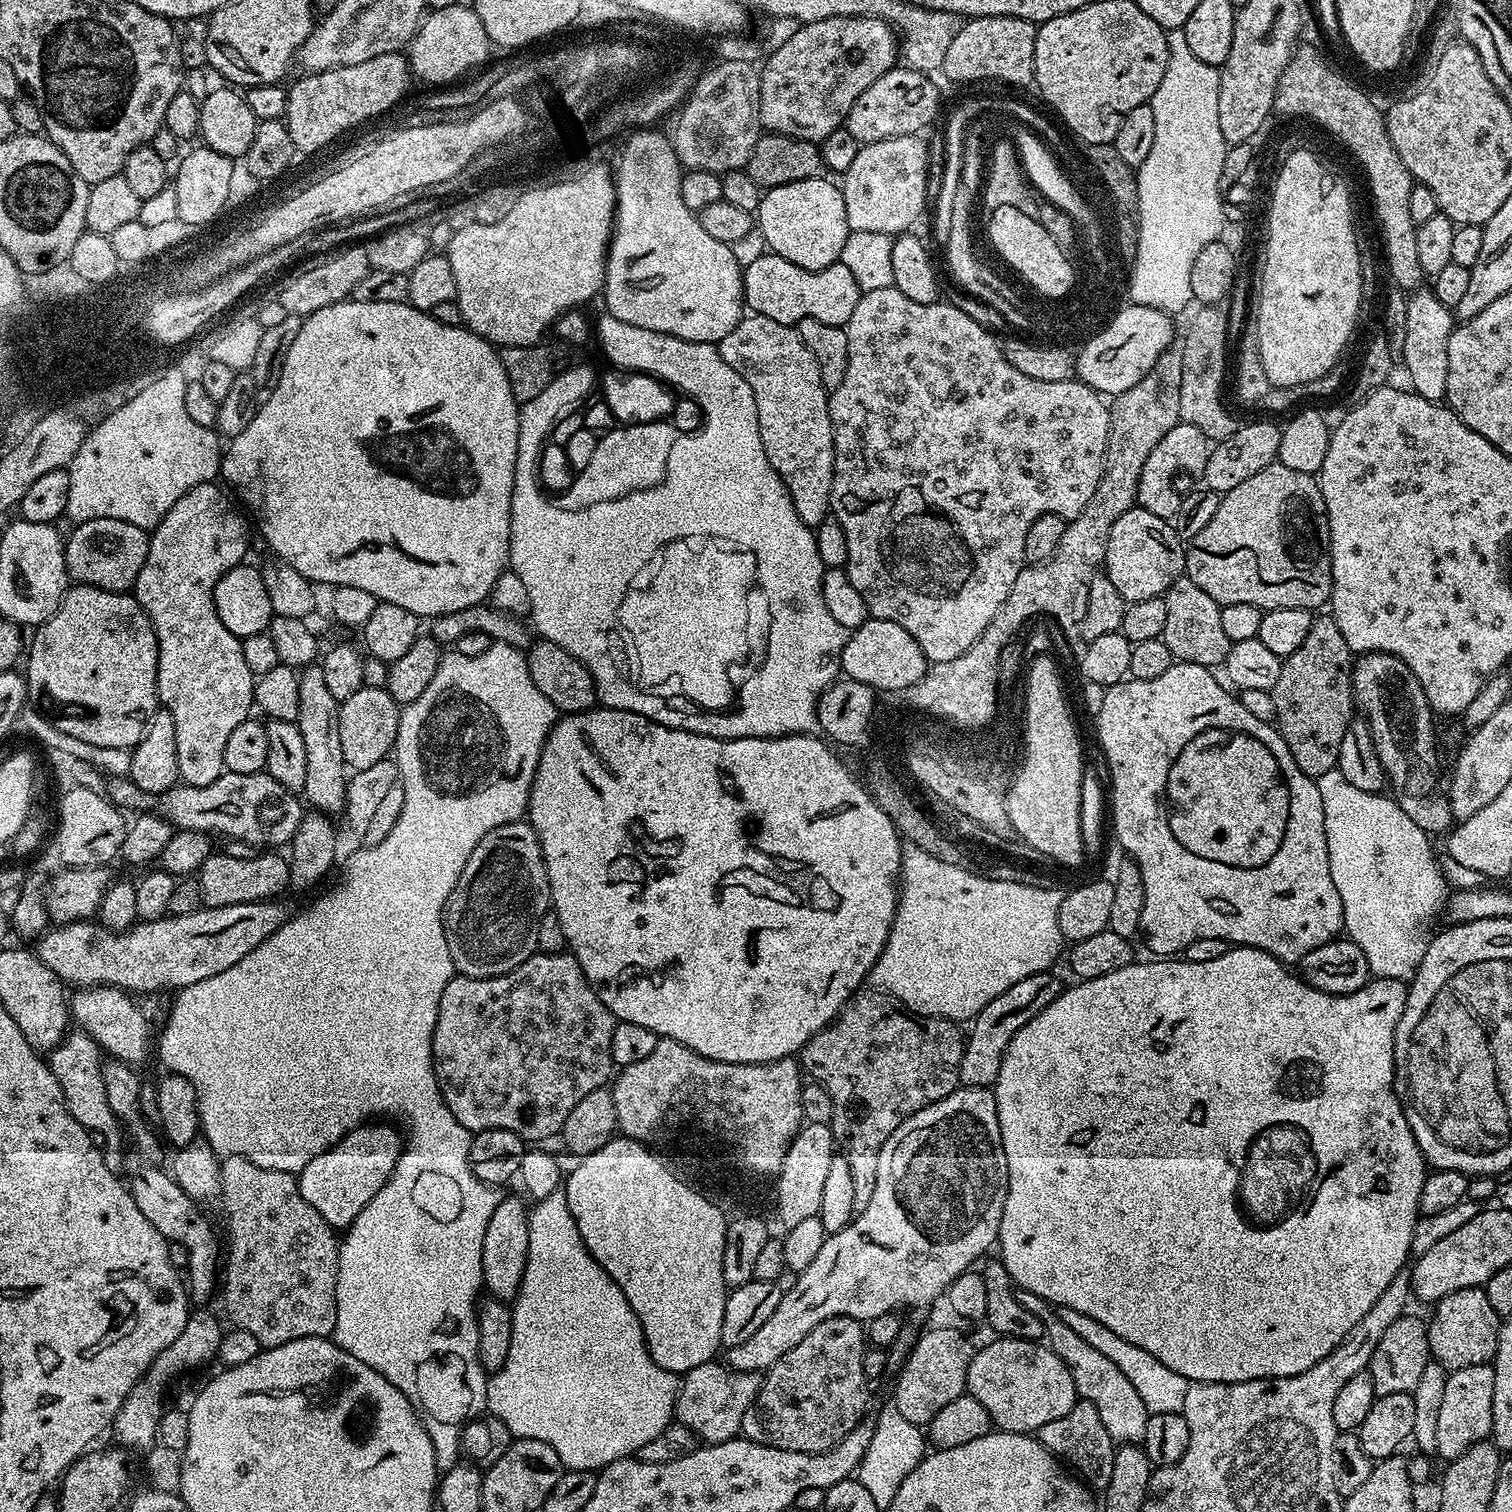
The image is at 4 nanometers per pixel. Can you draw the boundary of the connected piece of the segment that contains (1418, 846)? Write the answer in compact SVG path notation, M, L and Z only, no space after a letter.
M1334 767L1326 774L1315 777L1318 786L1318 794L1322 794L1322 814L1324 815L1324 829L1326 830L1326 846L1330 854L1330 878L1334 878L1334 886L1338 889L1338 898L1342 898L1342 914L1344 915L1343 931L1347 939L1352 940L1366 954L1369 973L1373 977L1381 980L1402 980L1411 981L1415 976L1418 966L1424 957L1424 951L1428 948L1430 931L1428 932L1428 923L1436 915L1445 911L1450 887L1444 881L1444 872L1440 869L1440 864L1436 861L1436 856L1432 853L1432 844L1429 833L1423 832L1422 829L1406 815L1403 803L1397 802L1391 795L1381 794L1378 792L1367 792L1366 790L1356 789L1350 782L1346 782L1346 777L1340 773L1340 769Z

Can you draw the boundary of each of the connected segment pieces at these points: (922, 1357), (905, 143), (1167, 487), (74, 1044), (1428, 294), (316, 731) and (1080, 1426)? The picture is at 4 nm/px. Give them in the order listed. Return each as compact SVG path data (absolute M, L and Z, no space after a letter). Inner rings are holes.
M932 1328L917 1338L899 1365L900 1377L896 1380L894 1403L898 1411L912 1424L927 1426L949 1402L965 1395L968 1383L966 1370L972 1361L974 1344L956 1328Z
M919 135L895 136L882 142L863 145L854 157L850 170L842 174L842 191L846 202L846 222L853 232L886 234L895 237L904 234L924 212L924 199L928 196L928 148Z
M1181 422L1172 427L1170 434L1166 434L1166 438L1162 438L1158 446L1154 446L1150 458L1146 458L1146 466L1142 466L1136 495L1137 505L1150 510L1150 514L1158 514L1158 518L1169 522L1175 521L1182 499L1182 492L1176 489L1176 476L1185 472L1188 476L1199 477L1208 461L1209 451L1209 438L1202 434L1202 430L1198 430L1198 426Z
M72 1030L57 1048L47 1053L46 1063L51 1068L54 1078L58 1078L58 1086L62 1086L62 1094L70 1114L86 1131L97 1137L104 1136L102 1151L106 1166L111 1172L119 1173L124 1167L125 1137L122 1135L122 1125L117 1120L114 1110L110 1110L110 1102L106 1098L106 1082L102 1082L104 1064L100 1056L102 1057L102 1050L96 1045L94 1038L90 1038L85 1032Z
M1416 290L1407 297L1406 342L1402 367L1412 379L1411 391L1427 400L1443 401L1447 397L1448 343L1454 327L1453 309L1442 306L1431 290Z
M319 663L309 664L299 673L298 718L294 721L302 730L302 742L306 745L306 782L302 796L315 811L337 814L344 811L346 798L346 765L342 758L342 741L338 738L339 703L330 694Z
M1077 1399L1068 1414L1040 1428L1038 1439L1047 1452L1067 1465L1077 1477L1083 1478L1089 1489L1102 1490L1108 1485L1110 1470L1114 1470L1114 1458L1110 1454L1106 1426L1102 1426L1102 1418L1098 1418L1098 1410L1094 1410L1090 1401Z

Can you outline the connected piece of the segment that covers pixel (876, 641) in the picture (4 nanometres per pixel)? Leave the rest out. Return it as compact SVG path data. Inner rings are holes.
M868 619L849 635L840 655L843 675L870 686L877 693L896 692L903 694L914 682L918 682L928 671L930 662L922 654L922 646L898 626L898 622Z

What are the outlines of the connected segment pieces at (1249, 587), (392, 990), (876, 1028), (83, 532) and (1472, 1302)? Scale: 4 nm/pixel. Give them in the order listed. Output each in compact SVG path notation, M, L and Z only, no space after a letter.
M1278 462L1266 466L1266 470L1258 470L1258 474L1253 474L1251 478L1246 478L1234 490L1223 493L1218 502L1218 510L1214 510L1214 518L1210 518L1210 523L1194 534L1192 540L1187 541L1184 550L1184 571L1187 579L1194 582L1194 586L1199 586L1205 594L1210 594L1214 602L1220 605L1233 604L1234 602L1246 602L1250 606L1258 606L1262 609L1270 608L1306 608L1316 610L1319 604L1327 605L1332 598L1332 559L1330 558L1330 526L1328 525L1328 515L1326 514L1326 502L1322 498L1319 479L1313 473L1302 470L1290 470L1290 466L1282 466Z
M493 642L489 648L482 650L482 654L471 656L455 650L449 652L449 656L448 653L441 655L438 670L434 670L434 678L430 678L430 686L422 690L418 699L403 705L400 710L394 759L404 783L404 801L402 814L398 814L398 822L394 822L394 830L390 830L390 834L386 834L386 838L374 846L357 847L357 852L349 858L344 868L344 877L333 886L332 892L314 901L305 912L297 916L295 913L277 932L270 934L270 938L254 946L254 950L250 950L242 962L234 962L230 970L214 974L214 978L206 978L202 982L194 982L194 986L179 989L177 996L180 997L164 1024L164 1033L158 1036L160 1056L168 1067L165 1069L186 1078L194 1086L203 1139L210 1142L216 1155L221 1158L241 1156L254 1162L254 1166L298 1174L314 1158L318 1158L318 1154L334 1147L346 1133L373 1118L397 1116L404 1123L406 1143L387 1185L378 1190L378 1194L374 1194L368 1203L366 1218L351 1225L339 1241L336 1328L331 1339L342 1350L346 1350L346 1354L354 1354L358 1362L366 1362L370 1370L378 1370L382 1378L398 1386L398 1390L406 1394L417 1412L428 1412L424 1404L440 1404L440 1384L444 1384L444 1376L448 1376L448 1372L444 1372L444 1364L440 1364L440 1360L444 1360L444 1352L452 1352L452 1348L456 1348L456 1340L464 1340L464 1352L468 1352L472 1344L478 1344L476 1310L484 1283L482 1238L486 1238L486 1222L490 1222L490 1214L494 1214L494 1208L502 1199L501 1193L496 1193L499 1191L493 1185L484 1184L470 1170L470 1133L460 1125L458 1118L454 1118L454 1114L450 1114L432 1069L432 1035L438 1018L438 1002L442 1002L442 990L446 990L446 982L450 982L454 975L450 946L446 946L444 937L444 904L454 890L470 854L474 854L474 846L478 846L478 842L482 842L490 830L506 826L527 813L530 789L534 774L538 772L540 755L558 719L550 698L546 698L546 694L534 686L527 655L521 649Z
M861 990L831 1024L800 1049L801 1069L812 1072L811 1079L822 1085L834 1102L830 1127L850 1166L857 1214L870 1206L874 1182L878 1182L878 1154L886 1138L906 1118L961 1087L960 1063L966 1036L960 1028L955 1020L917 1016L885 992Z
M94 518L75 525L71 530L73 532L64 540L64 561L69 577L75 583L89 584L111 592L128 592L135 585L148 553L150 536L145 529L130 522L122 522L118 518Z
M1483 1287L1454 1290L1454 1294L1446 1294L1446 1298L1437 1300L1431 1312L1432 1320L1427 1321L1428 1351L1435 1363L1442 1365L1448 1372L1457 1372L1462 1370L1462 1366L1491 1364L1496 1359L1502 1318L1496 1313L1494 1306L1490 1306L1490 1298L1486 1298Z

